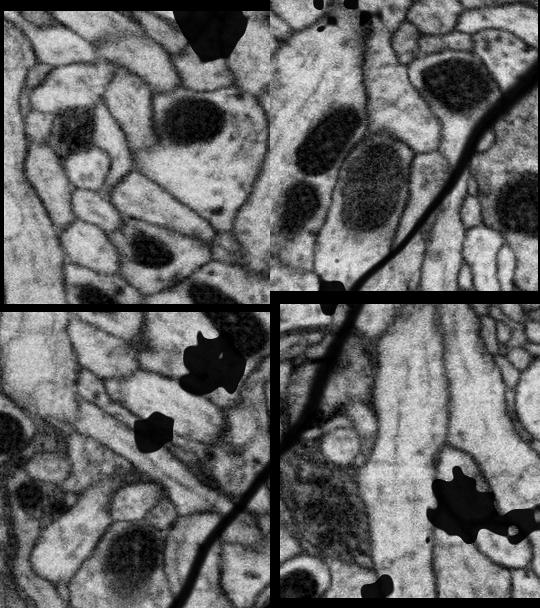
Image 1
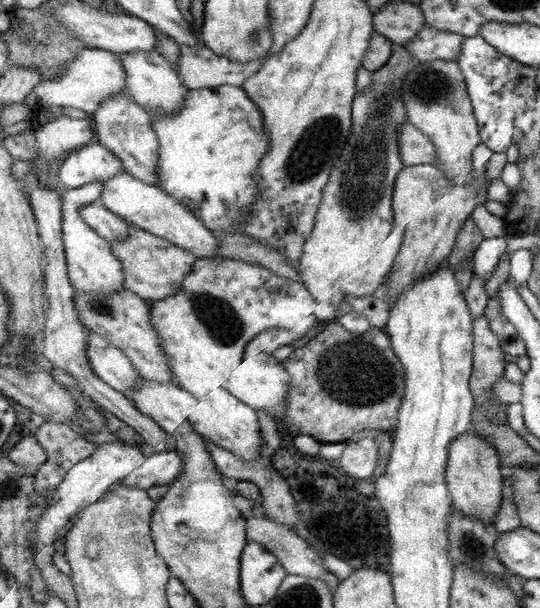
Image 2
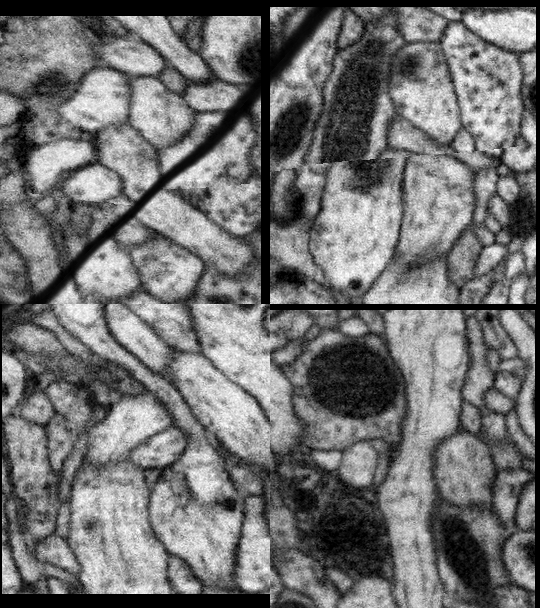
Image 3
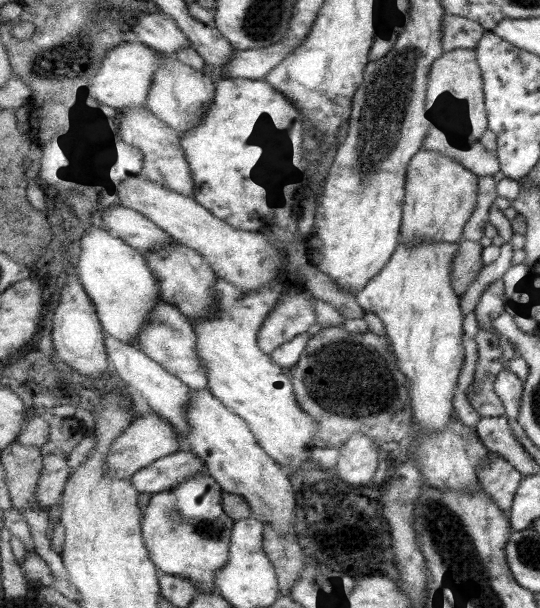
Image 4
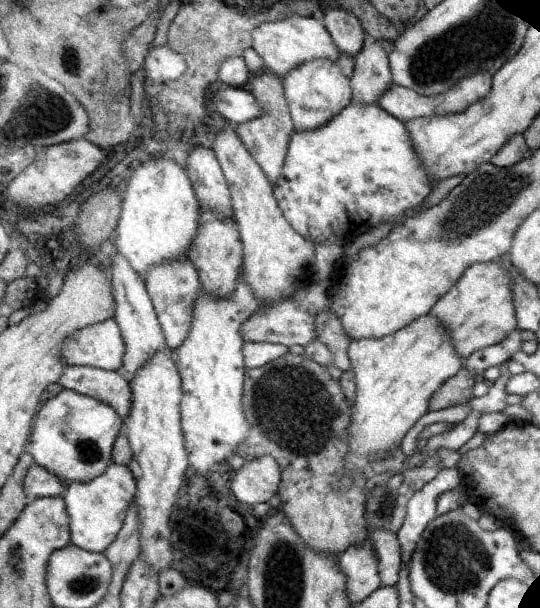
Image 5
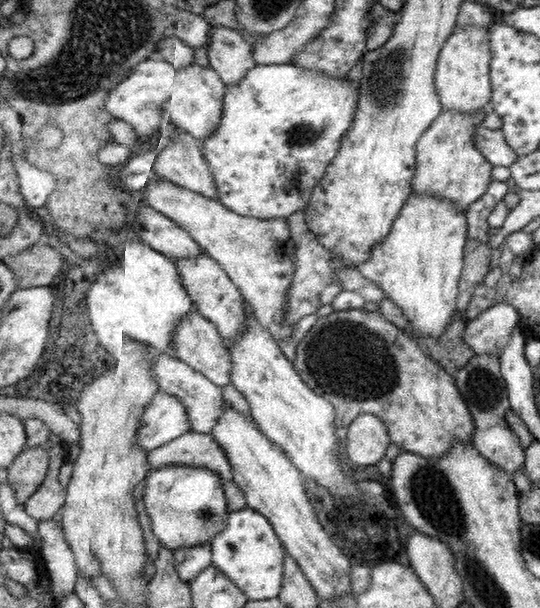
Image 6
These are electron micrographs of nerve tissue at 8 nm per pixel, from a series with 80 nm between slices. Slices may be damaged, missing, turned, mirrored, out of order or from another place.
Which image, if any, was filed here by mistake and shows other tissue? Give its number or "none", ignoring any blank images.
none

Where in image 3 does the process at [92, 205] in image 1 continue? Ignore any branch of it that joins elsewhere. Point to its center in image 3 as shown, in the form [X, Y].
[128, 231]

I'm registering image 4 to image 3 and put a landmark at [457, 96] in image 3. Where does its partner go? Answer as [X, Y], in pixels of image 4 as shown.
[485, 101]

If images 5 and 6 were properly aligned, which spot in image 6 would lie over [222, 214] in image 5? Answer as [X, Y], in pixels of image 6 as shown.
[181, 244]

